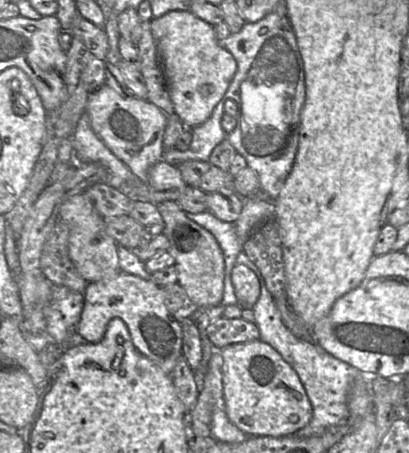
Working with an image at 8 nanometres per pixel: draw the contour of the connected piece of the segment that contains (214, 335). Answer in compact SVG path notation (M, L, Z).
M221 317L207 326L207 336L215 349L223 349L232 344L258 340L260 332L256 323L248 322L242 317Z

